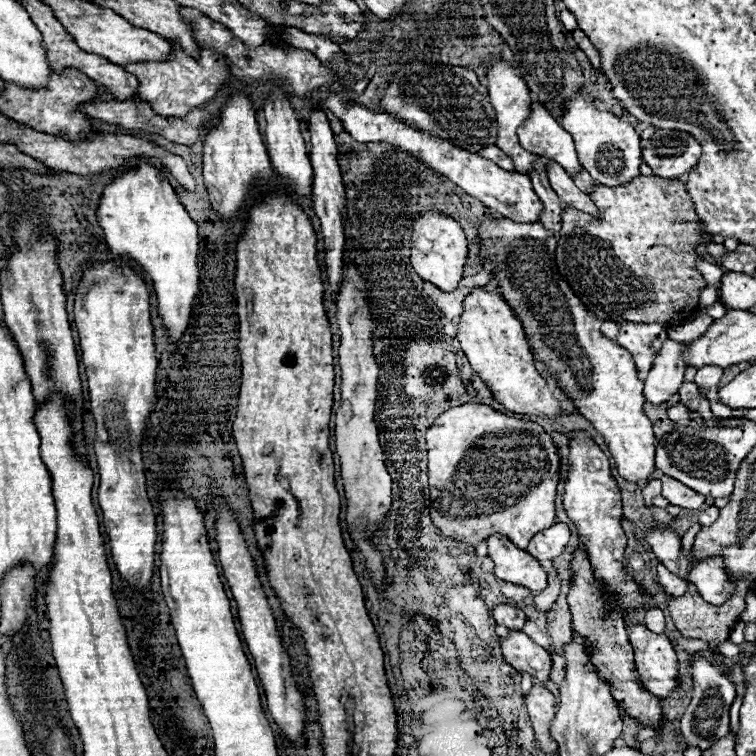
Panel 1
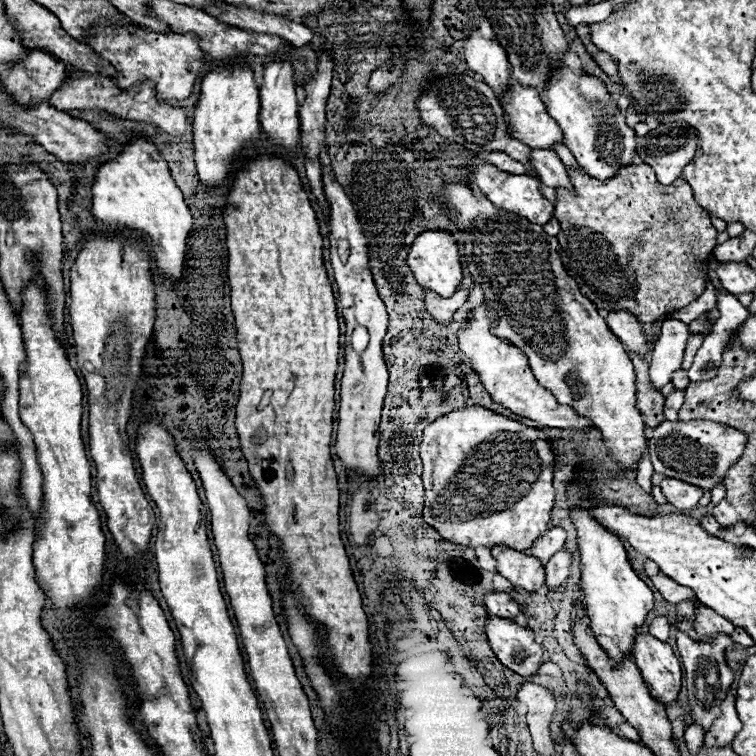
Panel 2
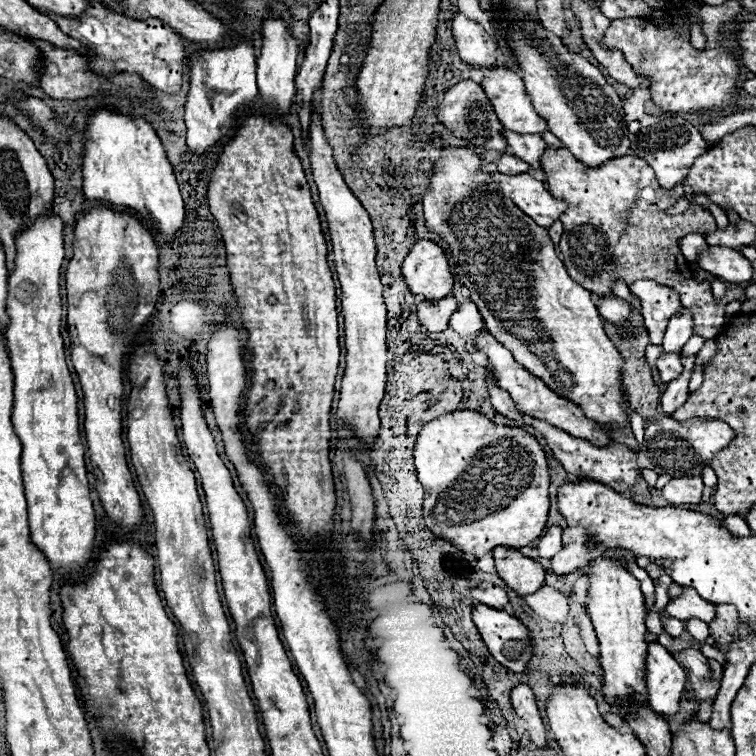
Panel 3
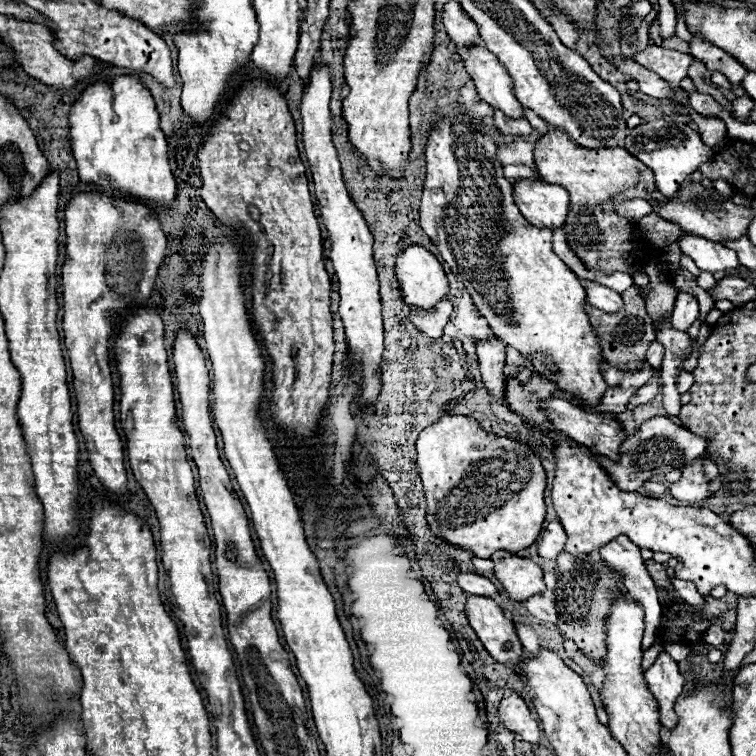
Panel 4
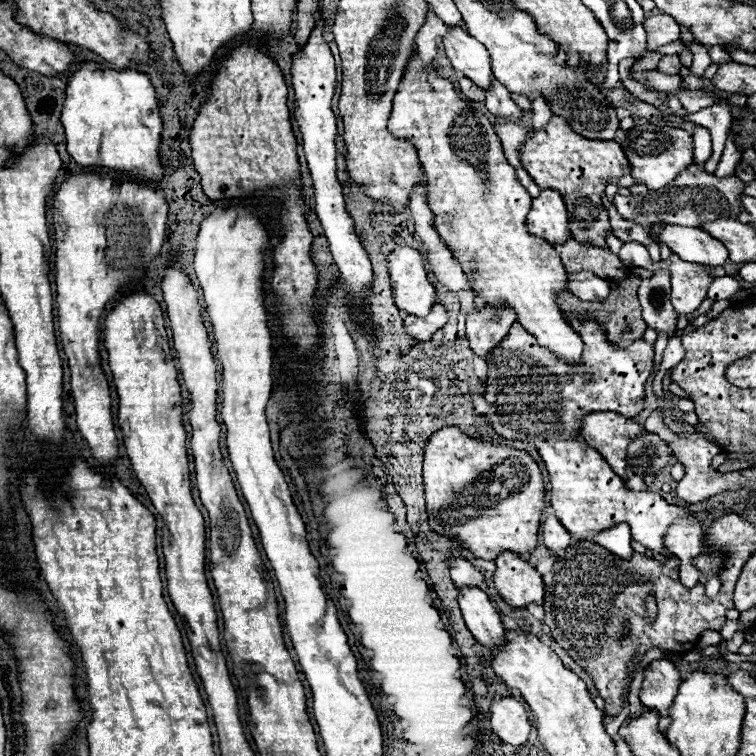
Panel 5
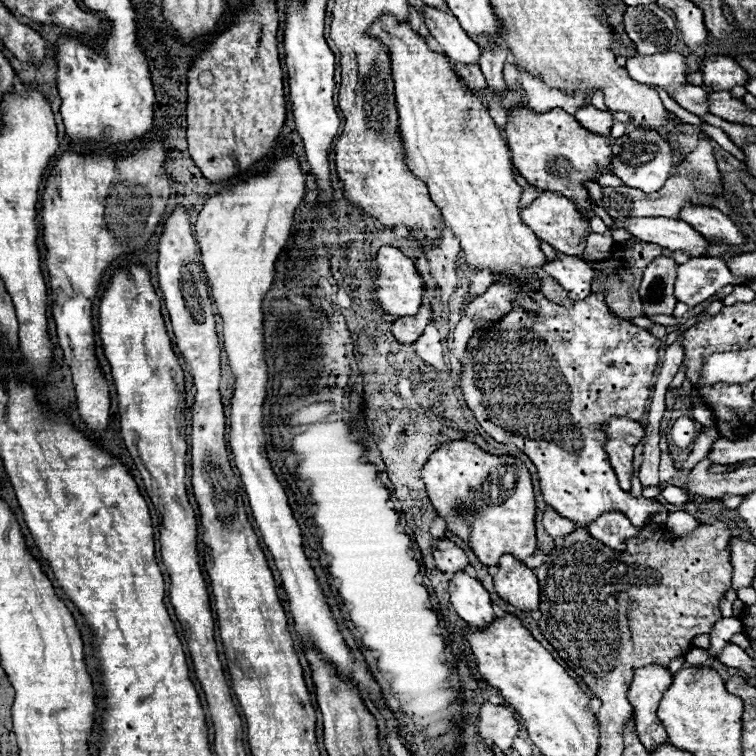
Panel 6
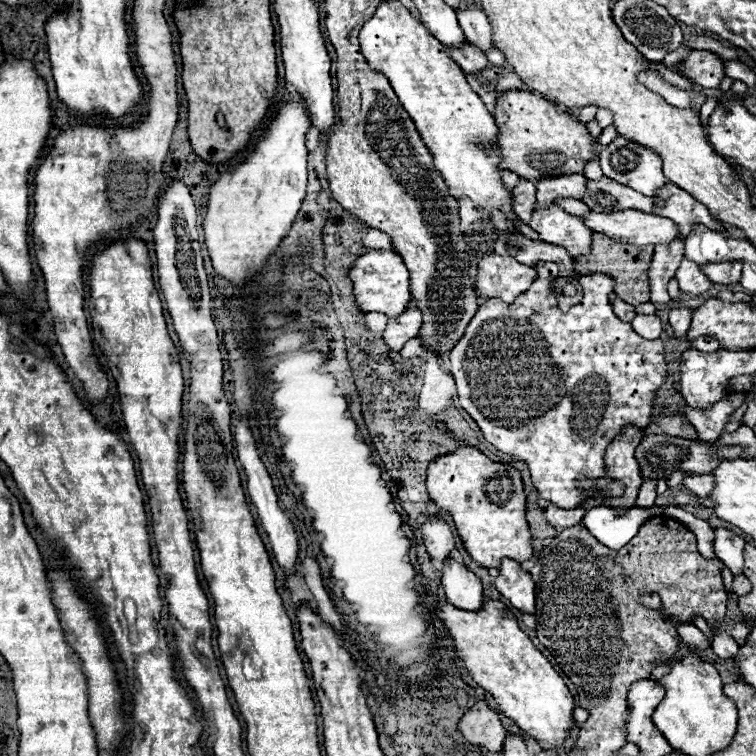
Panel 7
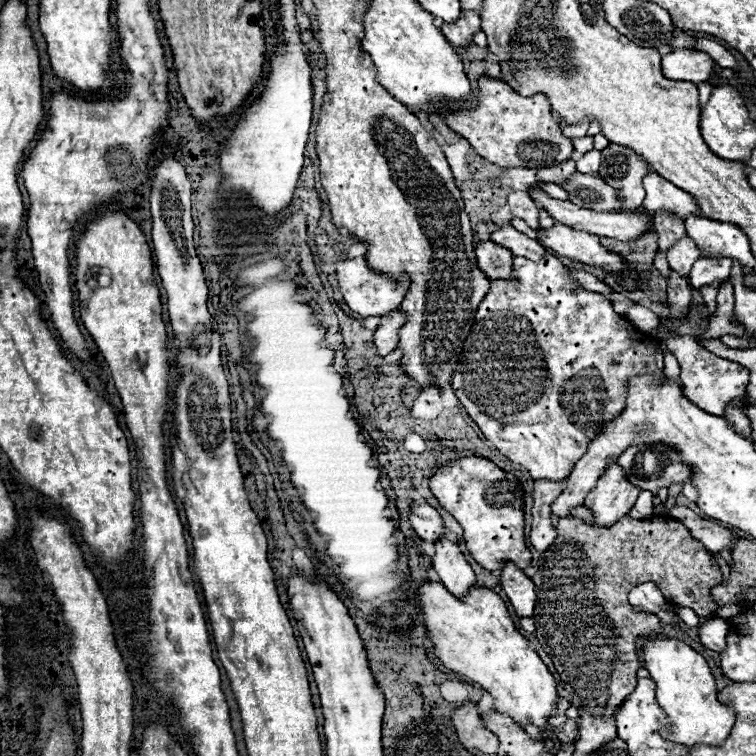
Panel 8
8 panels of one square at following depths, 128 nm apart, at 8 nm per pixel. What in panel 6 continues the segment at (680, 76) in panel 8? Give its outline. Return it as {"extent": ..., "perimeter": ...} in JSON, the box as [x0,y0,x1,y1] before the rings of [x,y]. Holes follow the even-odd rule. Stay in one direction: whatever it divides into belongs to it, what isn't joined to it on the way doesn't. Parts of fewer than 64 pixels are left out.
{"extent":[700,56,750,92],"perimeter":[[[704,56],[700,62],[700,70],[704,72],[704,86],[714,92],[732,90],[734,86],[746,86],[750,74],[728,56]]]}

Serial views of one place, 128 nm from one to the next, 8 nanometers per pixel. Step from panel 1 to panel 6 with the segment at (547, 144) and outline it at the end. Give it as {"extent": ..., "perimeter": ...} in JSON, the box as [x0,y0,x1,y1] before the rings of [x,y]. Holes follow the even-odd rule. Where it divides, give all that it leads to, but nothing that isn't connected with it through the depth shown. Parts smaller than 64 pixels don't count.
{"extent":[426,6,482,64],"perimeter":[[[426,6],[426,26],[430,34],[440,42],[444,54],[452,64],[478,64],[482,50],[474,40],[462,30],[458,20],[450,10],[436,10]]]}

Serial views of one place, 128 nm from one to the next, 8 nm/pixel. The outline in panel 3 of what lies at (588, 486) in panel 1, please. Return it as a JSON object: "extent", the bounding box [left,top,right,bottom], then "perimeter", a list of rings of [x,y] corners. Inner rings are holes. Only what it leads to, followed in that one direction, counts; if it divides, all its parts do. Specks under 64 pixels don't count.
{"extent":[584,556,646,718],"perimeter":[[[600,556],[590,560],[584,566],[584,574],[588,576],[590,588],[588,588],[588,616],[594,624],[594,632],[600,640],[600,662],[604,668],[604,680],[602,680],[602,692],[606,696],[606,702],[618,712],[622,718],[626,718],[630,704],[632,708],[646,702],[646,672],[644,672],[644,660],[646,660],[646,602],[644,594],[640,590],[638,580],[622,566],[618,558],[612,556]]]}

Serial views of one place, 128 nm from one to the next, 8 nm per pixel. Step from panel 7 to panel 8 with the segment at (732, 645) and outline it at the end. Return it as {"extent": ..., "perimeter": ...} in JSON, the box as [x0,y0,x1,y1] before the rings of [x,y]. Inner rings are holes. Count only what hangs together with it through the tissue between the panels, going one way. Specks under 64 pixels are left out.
{"extent":[700,618,728,652],"perimeter":[[[722,618],[704,620],[700,626],[702,644],[714,652],[726,650],[726,636],[728,636],[728,622]]]}

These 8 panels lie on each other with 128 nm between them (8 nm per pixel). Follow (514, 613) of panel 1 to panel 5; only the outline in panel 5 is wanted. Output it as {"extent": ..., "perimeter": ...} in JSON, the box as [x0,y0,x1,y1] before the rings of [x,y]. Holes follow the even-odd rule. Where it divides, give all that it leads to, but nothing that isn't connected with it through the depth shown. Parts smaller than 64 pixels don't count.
{"extent":[448,556,484,588],"perimeter":[[[452,556],[448,560],[448,564],[450,564],[452,580],[458,588],[462,588],[462,586],[478,586],[478,588],[484,586],[484,576],[468,560]]]}

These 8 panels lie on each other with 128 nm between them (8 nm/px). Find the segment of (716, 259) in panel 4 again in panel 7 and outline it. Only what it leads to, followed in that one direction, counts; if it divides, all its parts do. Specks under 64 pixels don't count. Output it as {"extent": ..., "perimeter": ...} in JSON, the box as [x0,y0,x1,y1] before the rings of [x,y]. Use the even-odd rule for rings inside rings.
{"extent":[584,210,682,246],"perimeter":[[[624,210],[614,214],[590,212],[588,216],[584,216],[584,222],[594,232],[602,232],[612,240],[636,246],[670,244],[682,238],[678,226],[672,220],[638,210]]]}

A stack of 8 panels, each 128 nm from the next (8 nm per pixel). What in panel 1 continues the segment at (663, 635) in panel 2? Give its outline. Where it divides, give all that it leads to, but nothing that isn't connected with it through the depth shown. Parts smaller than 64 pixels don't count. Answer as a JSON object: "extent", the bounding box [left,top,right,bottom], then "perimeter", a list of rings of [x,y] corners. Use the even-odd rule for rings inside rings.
{"extent":[644,608,664,634],"perimeter":[[[650,608],[646,610],[646,618],[644,618],[644,624],[656,632],[656,634],[664,634],[664,614],[660,608]]]}

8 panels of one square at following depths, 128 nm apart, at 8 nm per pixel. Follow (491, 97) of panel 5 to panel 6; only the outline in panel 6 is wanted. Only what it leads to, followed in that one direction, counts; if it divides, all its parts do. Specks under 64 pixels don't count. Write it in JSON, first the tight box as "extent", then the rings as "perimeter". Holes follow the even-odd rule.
{"extent":[480,48,506,96],"perimeter":[[[482,48],[480,70],[486,76],[490,92],[494,92],[498,96],[506,94],[506,84],[504,84],[504,78],[502,78],[504,62],[506,62],[506,50],[502,50],[502,48],[492,48],[492,50]]]}

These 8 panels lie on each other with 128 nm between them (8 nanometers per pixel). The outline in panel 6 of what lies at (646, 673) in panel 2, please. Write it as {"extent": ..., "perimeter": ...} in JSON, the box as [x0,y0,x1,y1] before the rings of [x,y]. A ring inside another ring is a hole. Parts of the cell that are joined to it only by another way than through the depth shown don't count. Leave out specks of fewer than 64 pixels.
{"extent":[628,664,672,750],"perimeter":[[[650,664],[650,668],[642,668],[636,672],[634,682],[630,686],[628,698],[634,706],[636,716],[636,732],[646,750],[654,750],[660,744],[668,742],[668,734],[658,720],[658,704],[672,684],[672,672],[666,666]]]}

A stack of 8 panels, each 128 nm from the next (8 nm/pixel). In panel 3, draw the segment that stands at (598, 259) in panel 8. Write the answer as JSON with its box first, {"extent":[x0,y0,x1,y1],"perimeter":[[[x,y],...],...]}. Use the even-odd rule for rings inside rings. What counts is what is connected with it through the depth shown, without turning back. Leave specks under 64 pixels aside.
{"extent":[490,172,566,228],"perimeter":[[[492,172],[490,176],[498,184],[498,190],[518,208],[522,208],[522,212],[526,212],[526,216],[530,216],[538,226],[548,228],[554,220],[560,218],[562,210],[566,210],[566,202],[552,198],[544,182],[532,178],[530,174],[508,176]]]}

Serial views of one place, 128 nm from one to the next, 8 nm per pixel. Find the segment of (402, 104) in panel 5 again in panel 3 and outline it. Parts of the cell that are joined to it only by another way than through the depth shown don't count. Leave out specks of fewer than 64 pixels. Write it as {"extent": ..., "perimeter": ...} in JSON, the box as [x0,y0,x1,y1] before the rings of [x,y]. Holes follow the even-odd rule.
{"extent":[424,150,628,428],"perimeter":[[[442,150],[440,158],[434,162],[432,180],[424,194],[426,224],[444,238],[452,272],[466,288],[470,288],[470,300],[478,306],[490,334],[502,342],[524,368],[542,378],[558,396],[578,404],[590,420],[596,420],[606,428],[624,428],[628,422],[622,388],[624,360],[614,348],[614,342],[606,336],[604,322],[592,304],[590,292],[568,276],[562,260],[556,256],[556,246],[546,228],[534,224],[530,216],[506,200],[496,190],[496,184],[488,184],[490,174],[482,172],[478,168],[480,164],[480,156],[472,150]]]}

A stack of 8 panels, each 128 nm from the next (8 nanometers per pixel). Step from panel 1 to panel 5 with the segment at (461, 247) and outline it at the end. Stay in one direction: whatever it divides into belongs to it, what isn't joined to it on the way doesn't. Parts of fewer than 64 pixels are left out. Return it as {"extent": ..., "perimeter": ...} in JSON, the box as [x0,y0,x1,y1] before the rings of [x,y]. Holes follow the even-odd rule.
{"extent":[390,248,436,316],"perimeter":[[[396,248],[390,254],[390,284],[396,306],[414,316],[428,316],[436,302],[436,288],[428,280],[422,254],[414,248]]]}

